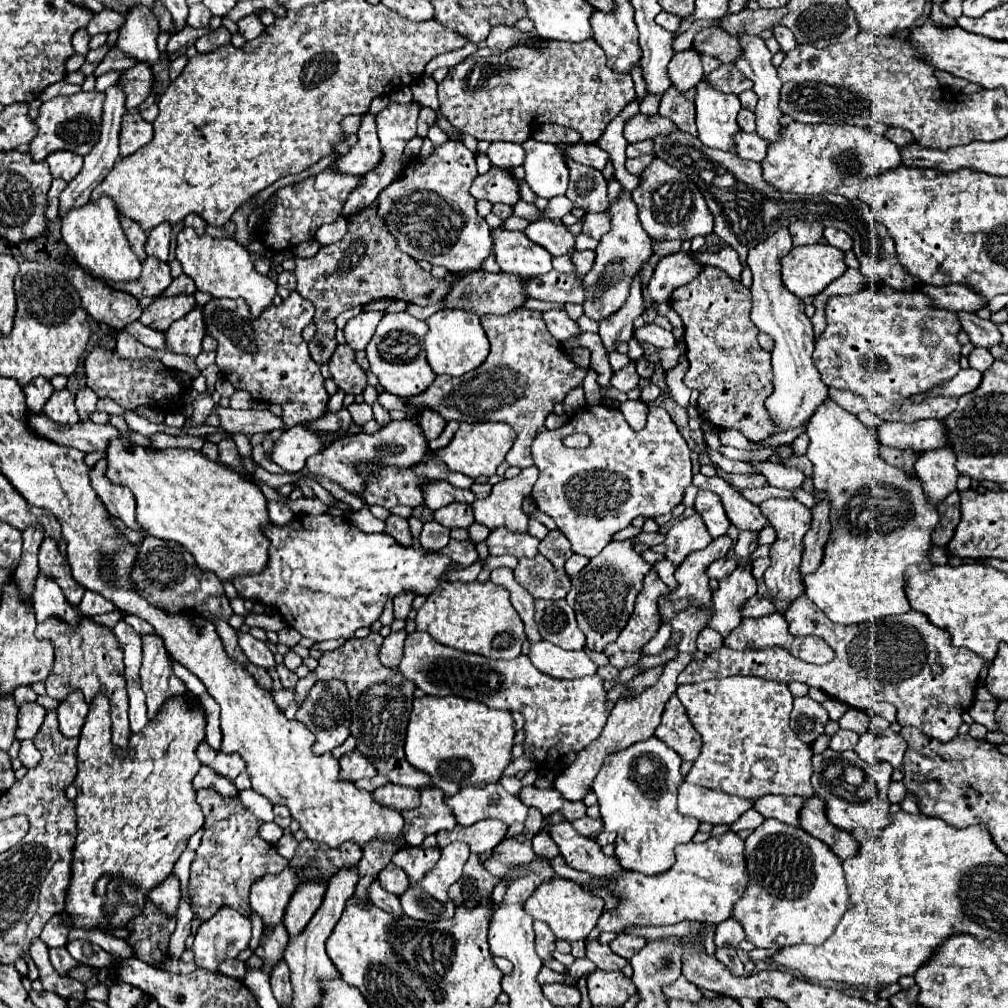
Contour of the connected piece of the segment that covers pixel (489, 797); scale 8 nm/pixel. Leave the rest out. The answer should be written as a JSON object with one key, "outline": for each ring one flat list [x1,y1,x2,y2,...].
{"outline":[[499,782,497,784,487,784,483,788,479,788,479,786,461,788,455,796,447,796,445,802,451,806,457,822,463,824,463,826,475,824,475,822,479,822,483,818,497,818,497,820,503,820,505,824,525,822,525,818,527,818,527,806,517,796,509,794]]}

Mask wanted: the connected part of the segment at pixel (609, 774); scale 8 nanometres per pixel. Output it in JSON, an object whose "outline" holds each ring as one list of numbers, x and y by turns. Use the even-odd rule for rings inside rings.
{"outline":[[653,736,629,746,629,750,623,750,621,754,613,754,613,758,605,764,605,770,597,774,593,792,599,798,599,812,605,822,605,830,617,834,615,858,625,870,647,876,663,874,675,864,675,846,691,842,697,834,701,822,677,812,677,788,683,784,683,776,679,772,681,762,683,760,675,754,675,750],[641,760,655,762,657,770,651,774,639,774,637,768]]}

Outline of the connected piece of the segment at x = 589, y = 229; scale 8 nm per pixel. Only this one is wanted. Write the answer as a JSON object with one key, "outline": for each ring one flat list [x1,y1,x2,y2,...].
{"outline":[[599,212,599,214,587,214,585,216,585,222,583,222,583,234,595,238,595,240,601,240,601,236,605,232,609,232,609,212]]}

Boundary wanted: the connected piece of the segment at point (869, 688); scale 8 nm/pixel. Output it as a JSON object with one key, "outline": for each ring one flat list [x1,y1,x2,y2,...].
{"outline":[[799,596,787,608,785,618,789,622,789,632,795,636,821,636,835,652,833,662,815,666,793,658,781,648,731,650,723,646,701,662,689,662,677,678,679,686,727,676,759,676,785,684,797,680,821,688,831,698,859,710,889,702,897,708,897,722,901,726,915,726,929,738,949,742,957,736,959,726,963,724,961,714,973,706,977,678,985,660,971,650,951,646,949,632,933,626,921,612,911,610,899,616,841,626,829,622,825,612,821,612,807,596]]}

